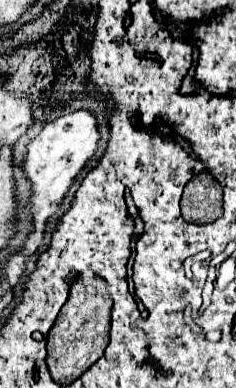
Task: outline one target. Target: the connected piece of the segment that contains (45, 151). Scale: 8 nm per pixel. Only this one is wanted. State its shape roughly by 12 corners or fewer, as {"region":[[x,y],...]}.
{"region":[[77,110],[45,124],[21,168],[39,244],[47,218],[99,144],[95,118]]}

